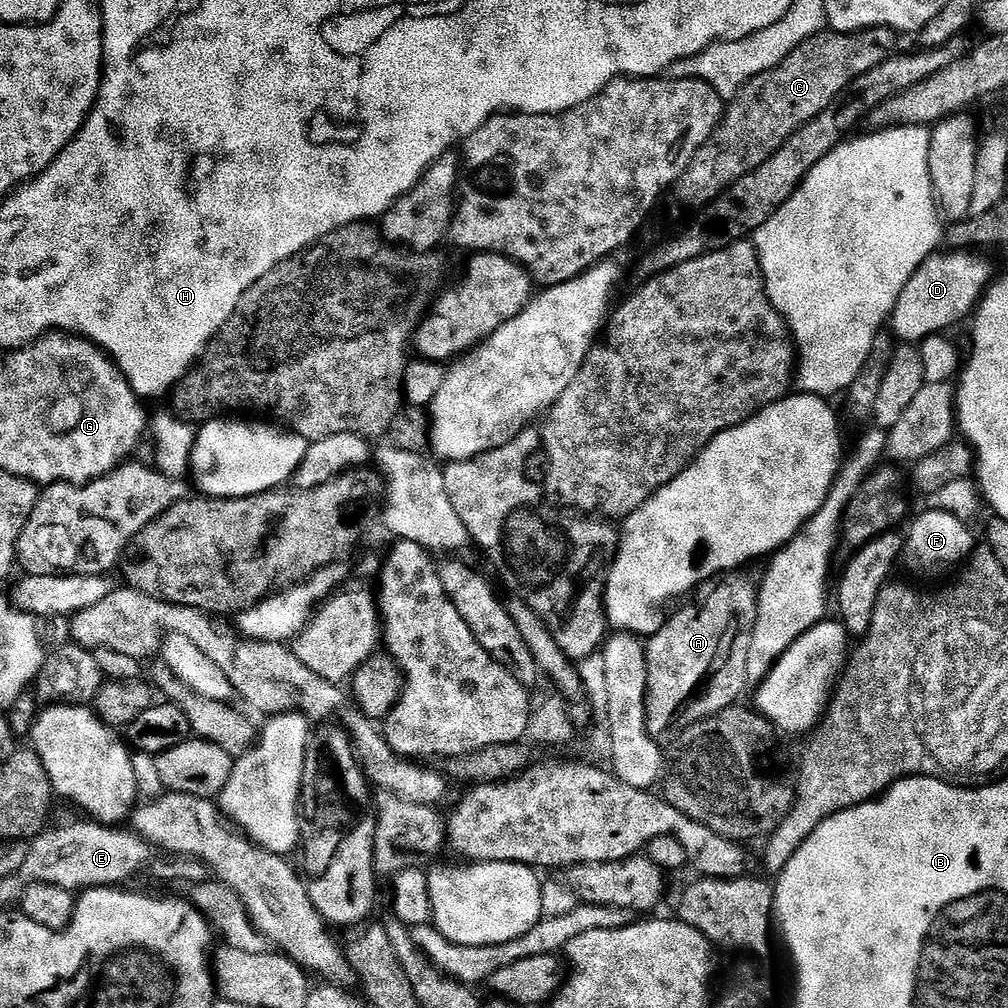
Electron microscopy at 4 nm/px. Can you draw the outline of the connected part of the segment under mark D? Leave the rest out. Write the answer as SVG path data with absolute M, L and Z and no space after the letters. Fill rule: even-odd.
M948 250L945 256L933 254L906 282L898 302L892 307L891 335L900 342L921 342L928 336L943 333L964 320L980 300L984 287L992 280L992 268L972 250Z

